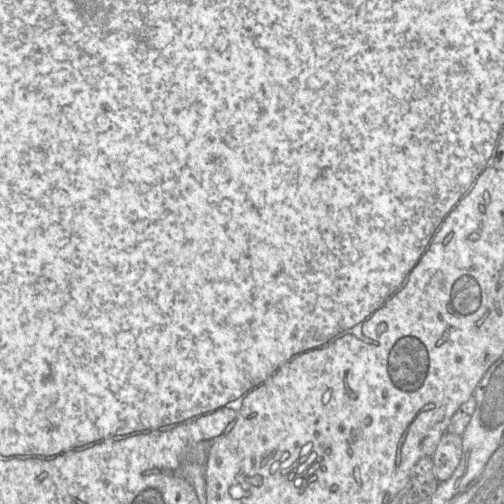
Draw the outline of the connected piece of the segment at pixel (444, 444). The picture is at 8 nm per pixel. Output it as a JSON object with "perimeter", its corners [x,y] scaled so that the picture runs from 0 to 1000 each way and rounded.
{"perimeter":[[[883,857],[857,901],[869,960],[897,944],[915,907],[917,869],[905,861]]]}

